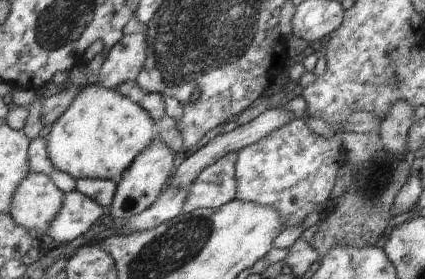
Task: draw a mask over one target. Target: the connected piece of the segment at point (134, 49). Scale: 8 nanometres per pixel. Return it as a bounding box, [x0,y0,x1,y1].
[96,33,148,89]

